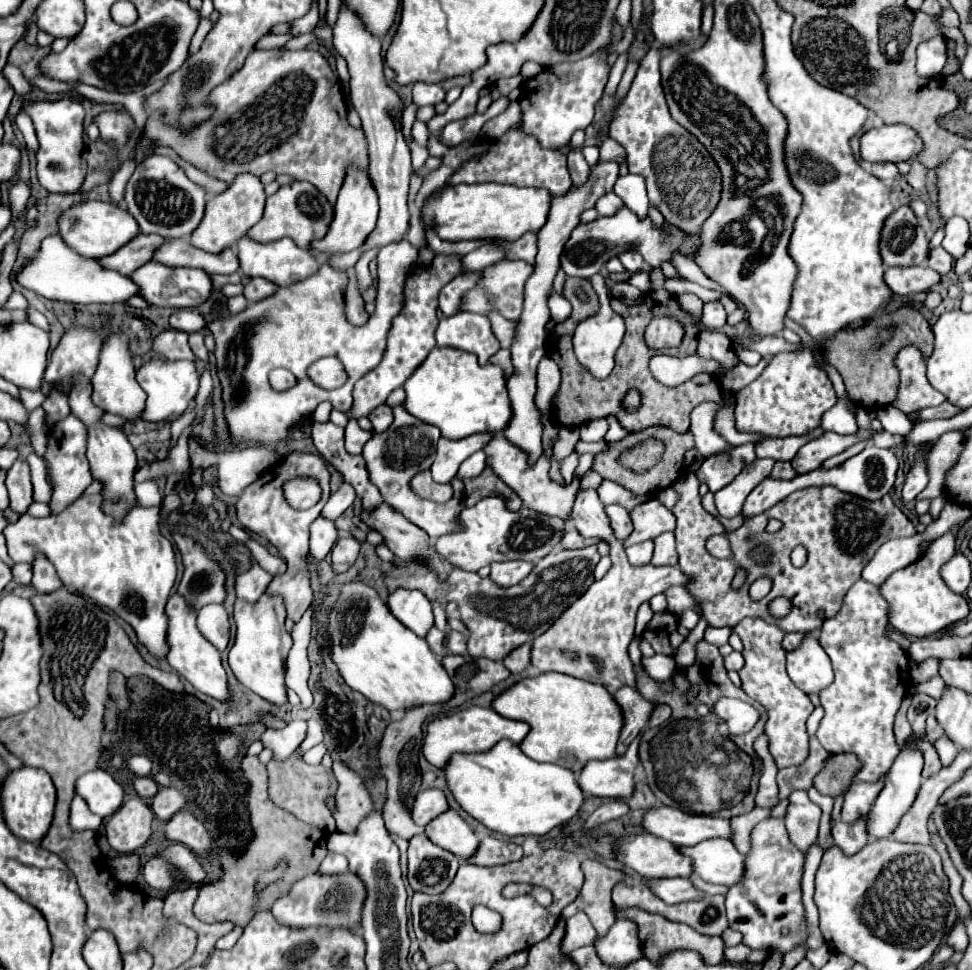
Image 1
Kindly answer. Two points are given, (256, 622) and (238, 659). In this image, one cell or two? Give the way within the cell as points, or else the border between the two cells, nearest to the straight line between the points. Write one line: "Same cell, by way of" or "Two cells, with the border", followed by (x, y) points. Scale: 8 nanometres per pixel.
Same cell, by way of (251, 640)

